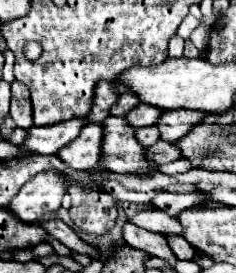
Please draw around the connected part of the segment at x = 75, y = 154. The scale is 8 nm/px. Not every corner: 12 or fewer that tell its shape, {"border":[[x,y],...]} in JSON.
{"border":[[91,123],[57,157],[73,169],[95,169],[101,125]]}

